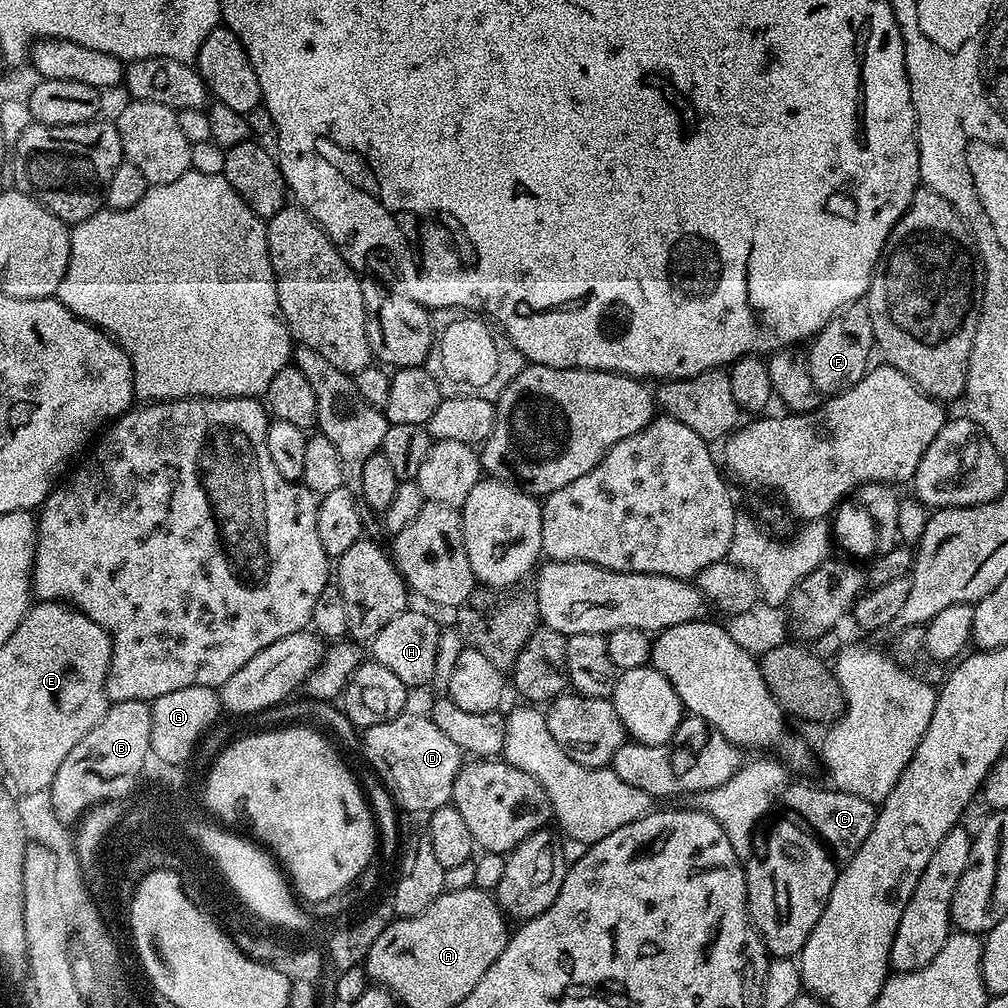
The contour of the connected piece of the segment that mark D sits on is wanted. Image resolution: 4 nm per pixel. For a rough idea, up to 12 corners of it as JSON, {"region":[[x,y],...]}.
{"region":[[431,715],[363,729],[364,756],[401,809],[452,799],[465,753]]}

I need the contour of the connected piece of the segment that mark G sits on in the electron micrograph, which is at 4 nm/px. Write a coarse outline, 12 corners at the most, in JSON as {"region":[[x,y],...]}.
{"region":[[186,686],[151,701],[150,746],[187,765],[221,715],[217,689]]}

